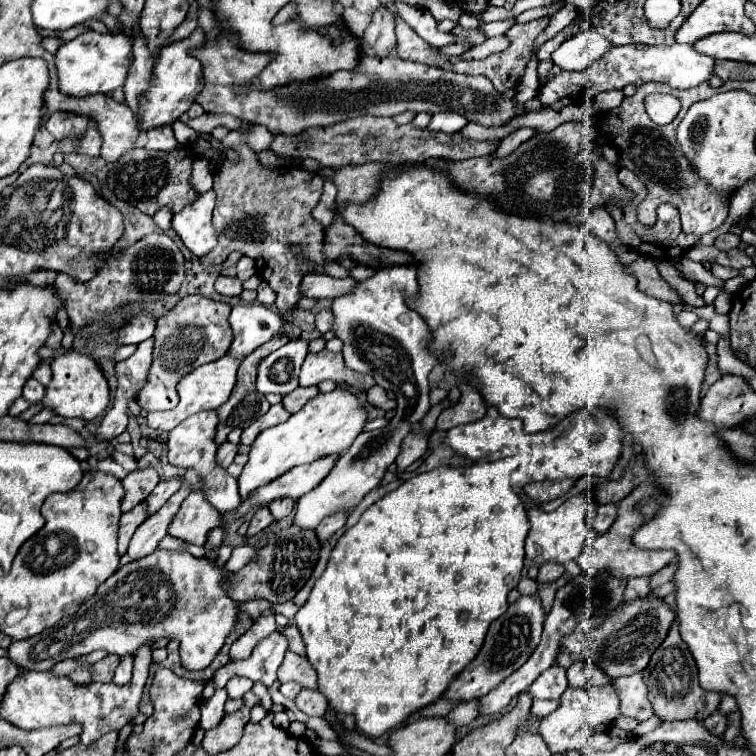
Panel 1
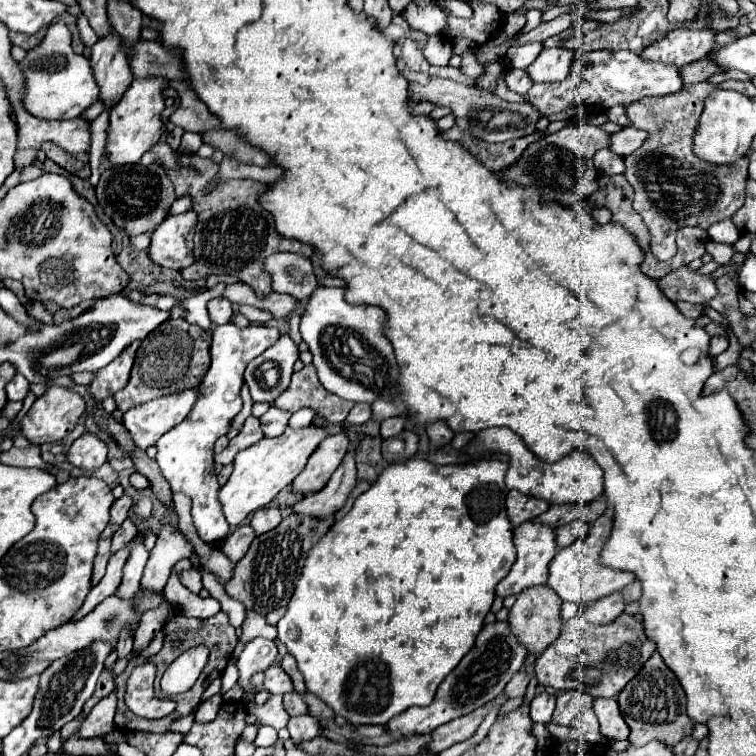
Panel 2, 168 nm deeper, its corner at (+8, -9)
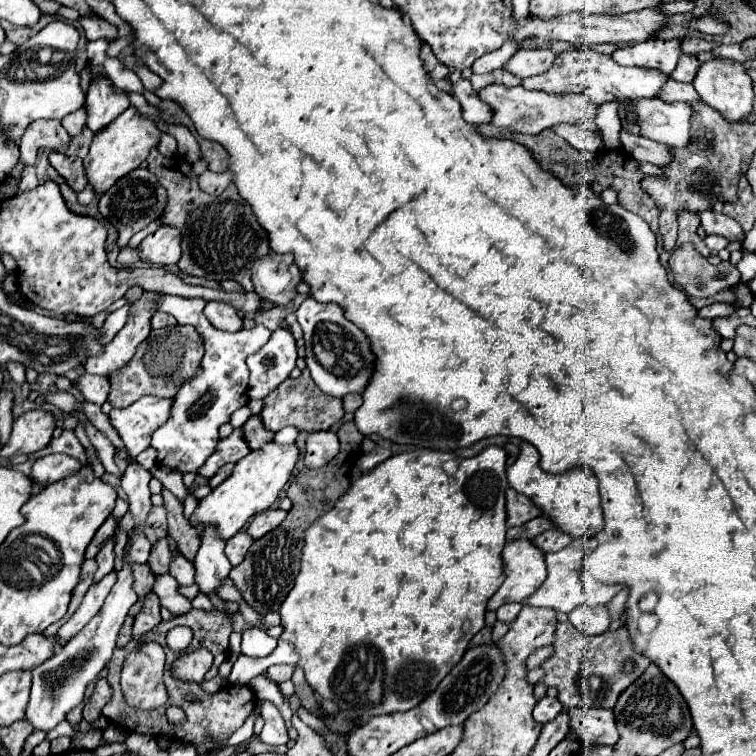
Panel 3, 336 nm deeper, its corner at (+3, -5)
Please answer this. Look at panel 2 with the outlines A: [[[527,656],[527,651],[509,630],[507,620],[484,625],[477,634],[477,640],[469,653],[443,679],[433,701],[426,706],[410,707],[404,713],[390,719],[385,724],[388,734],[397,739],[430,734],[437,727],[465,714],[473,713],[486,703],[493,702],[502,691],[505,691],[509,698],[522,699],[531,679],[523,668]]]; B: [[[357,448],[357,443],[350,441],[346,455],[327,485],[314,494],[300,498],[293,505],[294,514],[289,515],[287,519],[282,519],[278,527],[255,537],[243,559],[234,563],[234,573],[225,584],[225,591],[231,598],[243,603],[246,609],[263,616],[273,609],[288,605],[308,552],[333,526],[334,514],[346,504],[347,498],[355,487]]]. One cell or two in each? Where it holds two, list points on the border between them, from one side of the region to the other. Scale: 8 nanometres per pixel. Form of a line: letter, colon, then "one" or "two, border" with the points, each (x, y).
A: two, border (522, 668), (506, 683), (504, 690)
B: two, border (294, 514), (302, 513), (317, 517), (327, 516), (330, 513), (333, 514)

